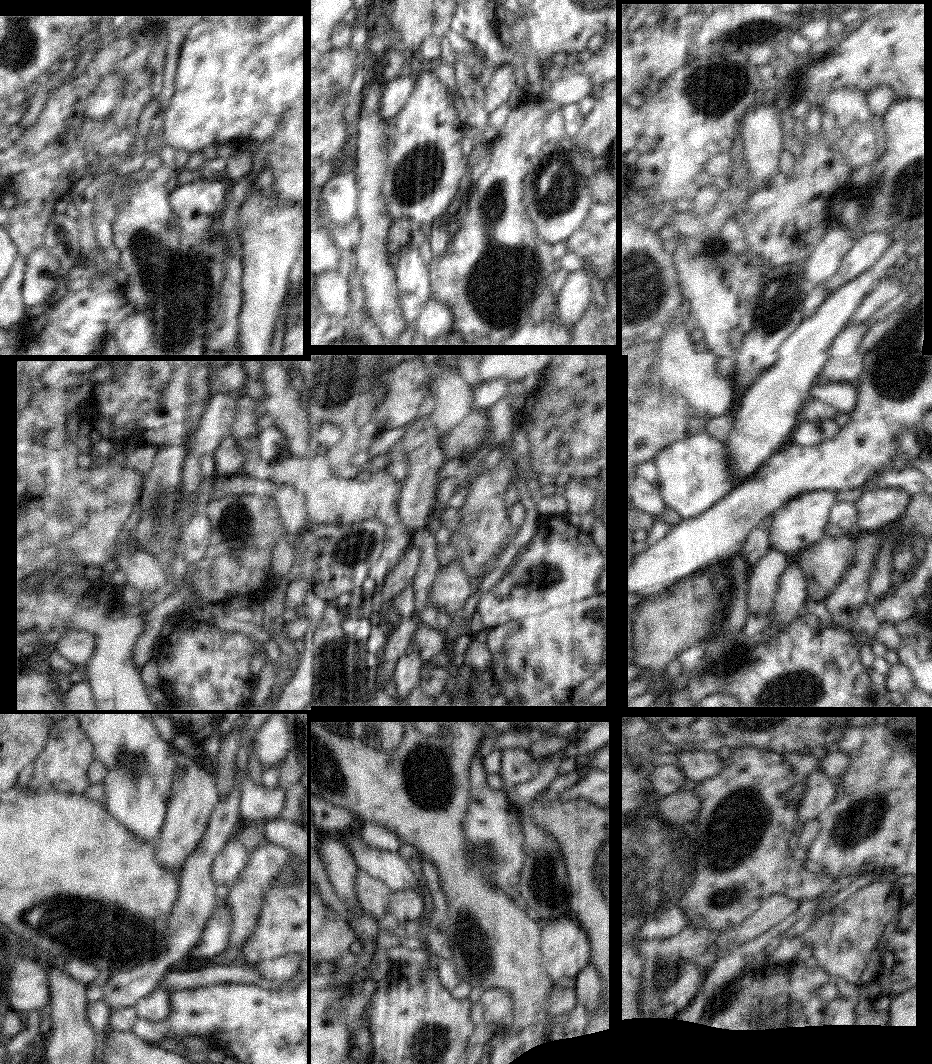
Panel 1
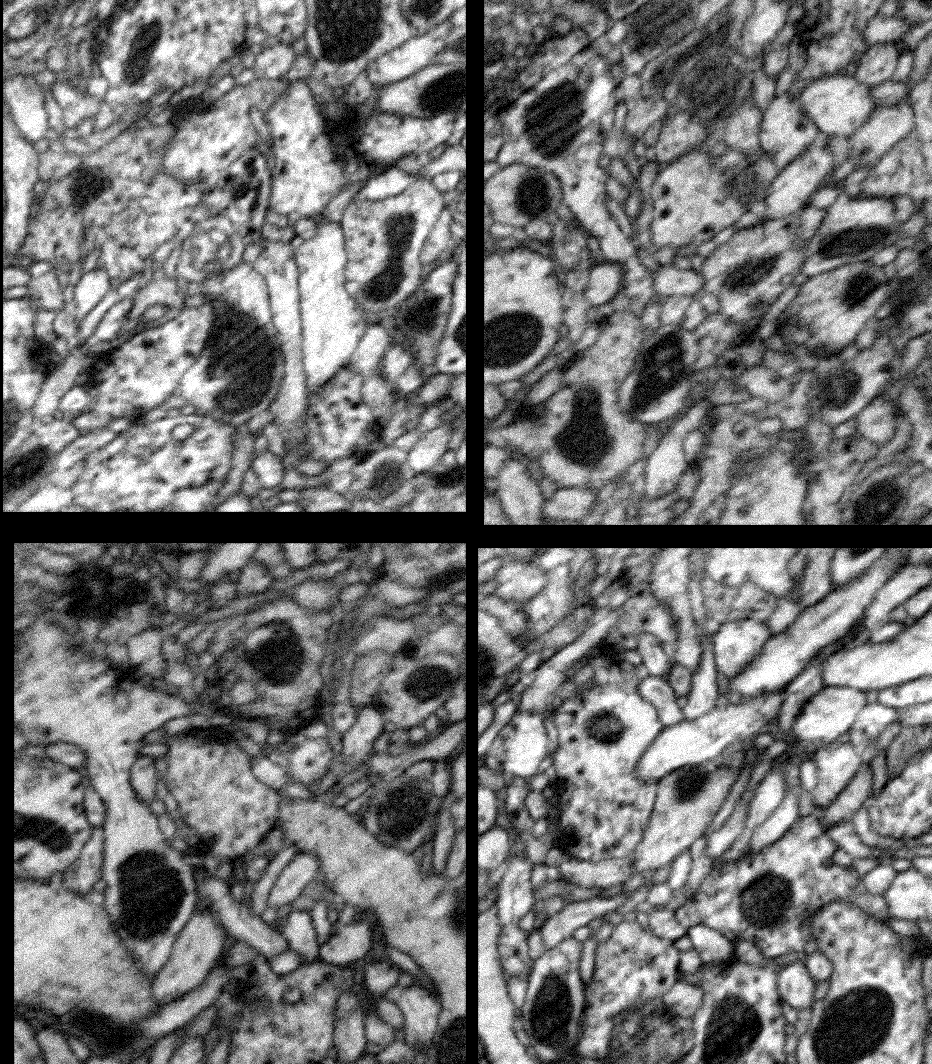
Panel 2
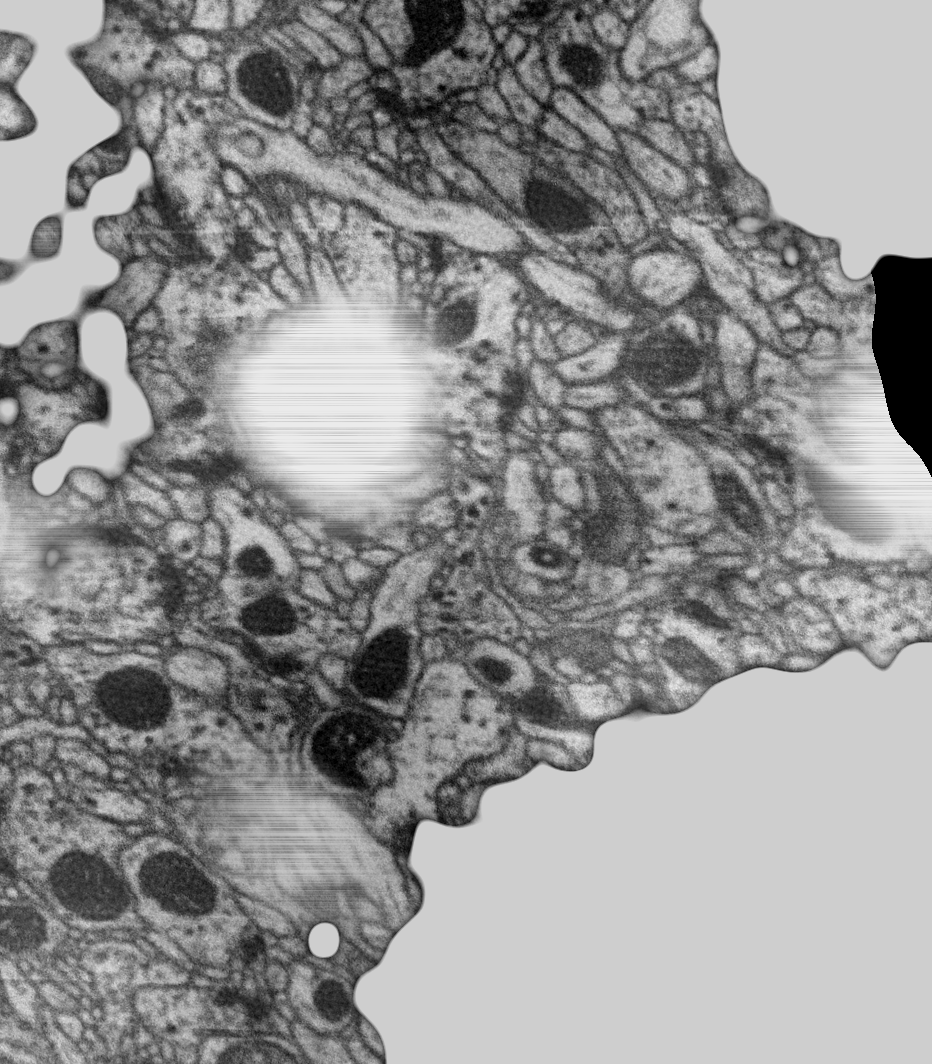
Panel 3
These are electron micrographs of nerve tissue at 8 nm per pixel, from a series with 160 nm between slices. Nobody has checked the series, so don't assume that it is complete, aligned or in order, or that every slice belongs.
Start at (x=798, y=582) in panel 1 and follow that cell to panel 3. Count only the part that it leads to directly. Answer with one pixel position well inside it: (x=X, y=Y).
(x=600, y=134)

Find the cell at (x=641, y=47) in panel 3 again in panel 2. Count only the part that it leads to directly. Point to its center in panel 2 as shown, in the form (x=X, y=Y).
(x=869, y=1032)

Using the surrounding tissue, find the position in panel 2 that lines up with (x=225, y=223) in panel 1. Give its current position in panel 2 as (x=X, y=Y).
(x=299, y=300)

